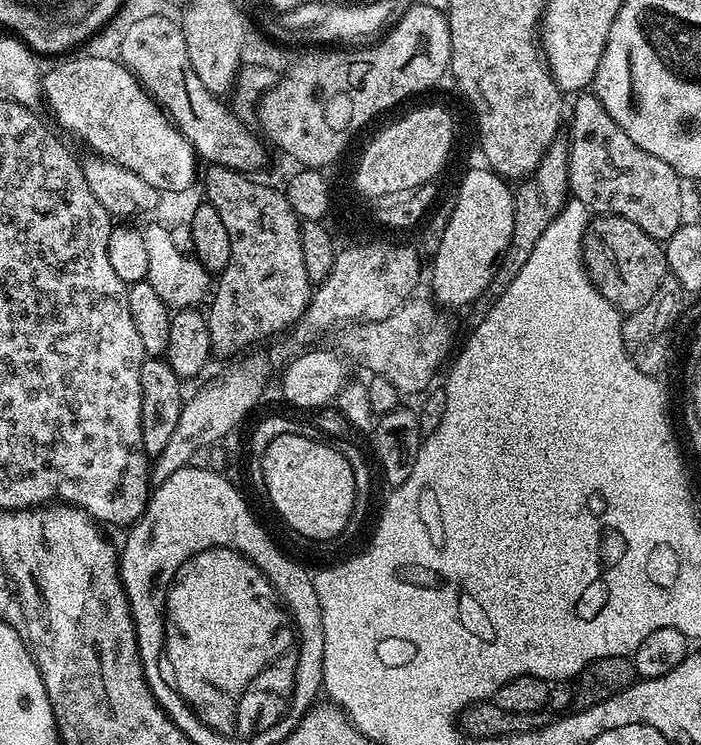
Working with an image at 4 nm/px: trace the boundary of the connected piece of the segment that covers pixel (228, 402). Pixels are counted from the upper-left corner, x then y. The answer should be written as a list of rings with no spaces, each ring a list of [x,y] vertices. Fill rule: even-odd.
[[[250,356],[241,364],[230,369],[225,376],[209,382],[205,388],[200,388],[191,397],[184,401],[184,409],[178,418],[178,426],[174,429],[166,450],[158,454],[150,464],[150,480],[153,485],[166,482],[170,474],[185,467],[190,462],[192,453],[202,446],[211,448],[212,445],[221,443],[248,415],[252,407],[260,400],[264,387],[268,384],[268,375],[272,368],[264,356]]]

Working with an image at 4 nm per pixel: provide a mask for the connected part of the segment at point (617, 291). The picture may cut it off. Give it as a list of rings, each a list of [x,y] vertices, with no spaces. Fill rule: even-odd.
[[[603,214],[589,219],[584,235],[584,268],[602,298],[622,314],[642,310],[642,306],[658,294],[658,286],[662,286],[669,275],[661,241],[650,238],[642,226],[634,226],[634,222],[626,218]]]

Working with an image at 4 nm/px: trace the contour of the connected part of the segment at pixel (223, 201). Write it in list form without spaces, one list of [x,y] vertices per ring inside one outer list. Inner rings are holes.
[[[208,164],[205,169],[202,172],[203,199],[212,204],[214,210],[218,210],[222,223],[230,234],[230,262],[215,281],[206,315],[213,353],[217,357],[232,356],[266,336],[295,325],[312,301],[314,285],[306,274],[306,262],[302,259],[302,221],[290,206],[287,195],[281,189],[279,192],[268,184],[259,184],[251,175],[235,172],[221,164]]]

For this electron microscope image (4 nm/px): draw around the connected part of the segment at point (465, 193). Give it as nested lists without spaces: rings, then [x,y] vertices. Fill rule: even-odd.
[[[487,167],[472,168],[460,180],[460,186],[455,189],[457,204],[454,206],[450,220],[446,223],[445,233],[442,234],[441,245],[432,262],[432,296],[444,308],[467,309],[484,290],[490,286],[490,278],[498,270],[502,258],[506,254],[506,246],[512,244],[514,234],[514,214],[516,202],[509,181]]]

